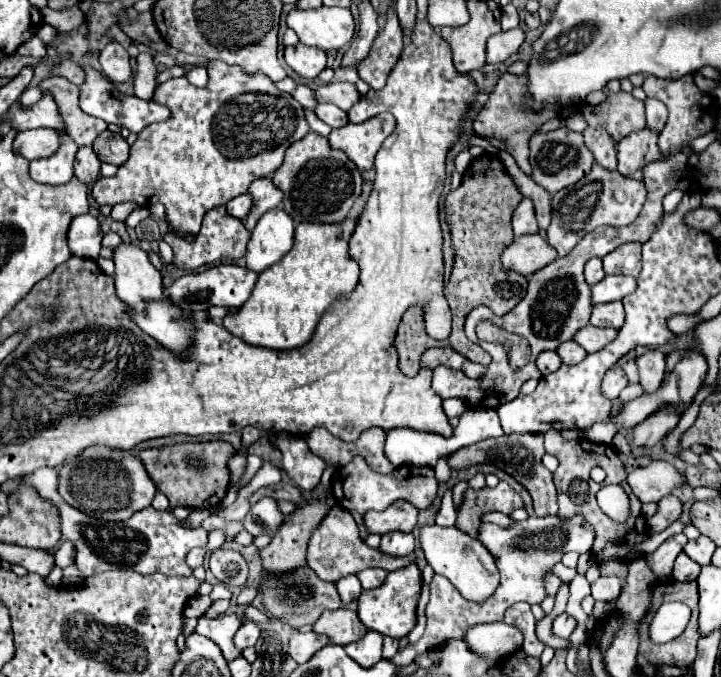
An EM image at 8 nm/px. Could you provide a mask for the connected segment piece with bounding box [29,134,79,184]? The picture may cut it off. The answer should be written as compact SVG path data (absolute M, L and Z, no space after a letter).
M63 134L61 148L51 156L43 160L33 160L29 166L31 178L39 184L65 184L73 178L73 162L77 154L77 144Z

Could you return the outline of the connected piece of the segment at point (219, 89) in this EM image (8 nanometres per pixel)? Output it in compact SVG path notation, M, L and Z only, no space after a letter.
M211 60L207 70L209 84L205 88L195 88L185 76L171 78L157 86L153 100L171 110L169 120L143 128L131 146L129 160L119 166L117 174L111 178L99 178L93 184L91 194L97 204L115 206L119 202L133 200L139 206L145 206L155 200L165 206L167 220L177 230L197 234L207 210L225 206L235 196L245 194L253 180L271 176L281 166L285 150L307 136L309 124L305 120L303 106L297 104L291 94L281 92L265 74L249 76L241 68L229 66L221 60Z

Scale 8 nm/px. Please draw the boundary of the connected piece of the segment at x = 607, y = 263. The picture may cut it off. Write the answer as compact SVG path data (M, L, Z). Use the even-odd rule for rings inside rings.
M627 242L603 258L605 274L629 274L641 272L641 244Z

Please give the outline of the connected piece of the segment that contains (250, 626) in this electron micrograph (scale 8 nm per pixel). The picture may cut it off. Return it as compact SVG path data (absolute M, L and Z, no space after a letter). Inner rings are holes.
M245 622L245 624L237 630L237 634L235 634L233 642L235 642L235 646L237 646L237 648L245 650L245 648L253 646L253 644L259 640L259 636L261 636L259 626L257 626L255 622Z

